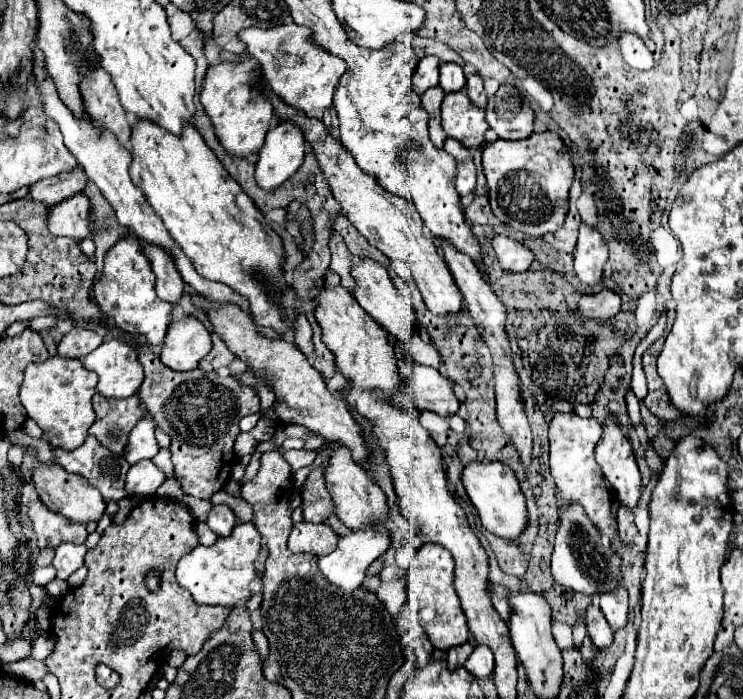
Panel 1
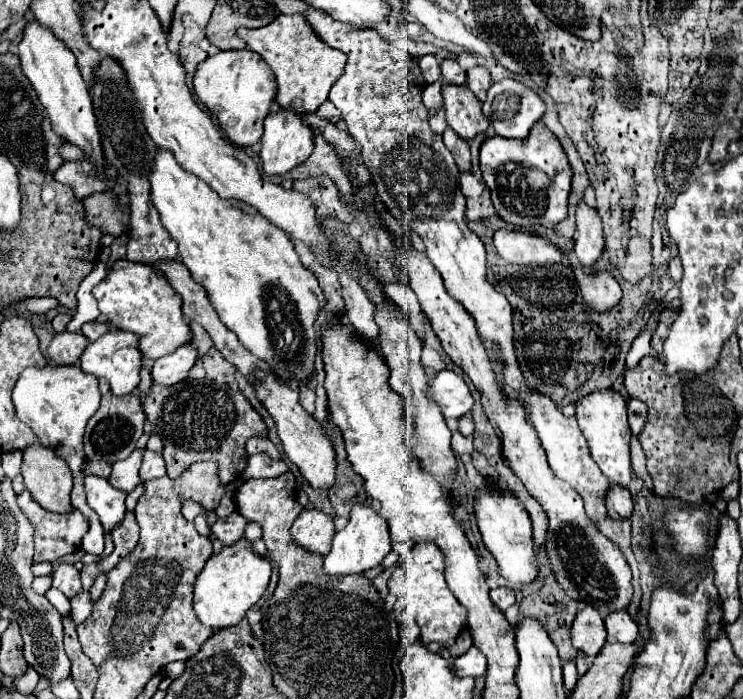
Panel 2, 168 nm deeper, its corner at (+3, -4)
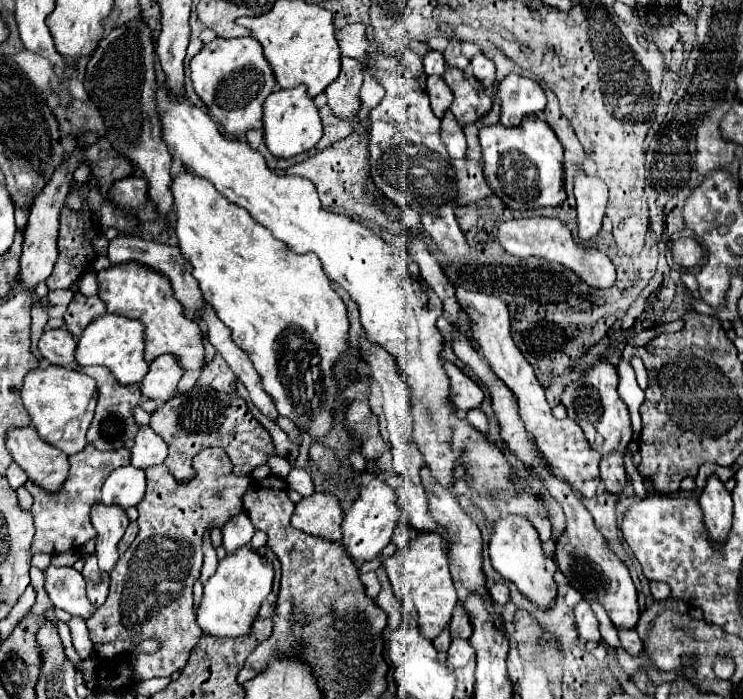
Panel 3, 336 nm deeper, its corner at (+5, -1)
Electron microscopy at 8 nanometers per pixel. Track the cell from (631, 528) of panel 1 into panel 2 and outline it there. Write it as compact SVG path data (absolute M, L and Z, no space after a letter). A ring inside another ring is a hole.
M609 487L607 499L607 513L613 519L627 519L633 511L633 501L627 487Z

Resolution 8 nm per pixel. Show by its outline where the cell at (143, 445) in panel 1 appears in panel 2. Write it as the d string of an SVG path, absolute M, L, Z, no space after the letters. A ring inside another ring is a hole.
M135 449L127 459L113 463L113 471L111 471L109 483L115 489L119 489L123 493L131 493L137 485L141 485L141 479L139 479L141 455L143 455L143 451Z

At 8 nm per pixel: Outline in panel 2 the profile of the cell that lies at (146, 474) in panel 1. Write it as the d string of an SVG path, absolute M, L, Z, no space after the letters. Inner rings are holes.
M145 449L143 451L143 465L141 465L139 475L141 475L141 481L149 481L149 479L155 479L155 477L163 477L165 475L163 455Z

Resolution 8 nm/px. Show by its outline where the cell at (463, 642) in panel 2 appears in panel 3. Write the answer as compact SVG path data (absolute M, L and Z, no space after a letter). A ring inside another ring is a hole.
M461 604L455 606L455 612L453 612L453 618L449 624L449 632L451 632L451 638L469 638L473 632L471 620L469 620L467 612L461 608Z

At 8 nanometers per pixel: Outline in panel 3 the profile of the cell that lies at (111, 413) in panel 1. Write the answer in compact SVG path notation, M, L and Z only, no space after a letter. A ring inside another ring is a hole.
M89 366L81 368L85 374L97 380L99 388L99 402L95 410L95 418L87 432L87 442L93 444L97 450L121 450L127 440L133 440L137 436L137 422L133 418L133 408L141 402L141 390L137 386L121 386L105 366Z

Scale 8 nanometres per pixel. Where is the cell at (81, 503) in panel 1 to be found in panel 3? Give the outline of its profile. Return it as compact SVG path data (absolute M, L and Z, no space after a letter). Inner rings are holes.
M35 428L11 430L7 448L33 484L47 492L61 492L69 474L69 460L63 452L43 442Z

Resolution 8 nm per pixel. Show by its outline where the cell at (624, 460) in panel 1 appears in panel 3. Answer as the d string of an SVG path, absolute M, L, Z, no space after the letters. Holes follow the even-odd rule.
M601 360L591 368L589 374L569 384L561 396L561 402L567 406L569 416L579 422L591 448L597 450L601 456L607 456L611 452L625 454L633 434L627 404L617 394L617 378L619 376L615 366L609 360Z

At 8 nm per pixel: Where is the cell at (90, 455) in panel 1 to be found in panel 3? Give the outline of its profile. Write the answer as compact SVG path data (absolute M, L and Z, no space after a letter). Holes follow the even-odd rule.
M103 502L91 506L91 524L97 530L97 556L99 556L99 568L109 572L117 558L117 542L123 538L129 518L127 512L119 506L107 506Z

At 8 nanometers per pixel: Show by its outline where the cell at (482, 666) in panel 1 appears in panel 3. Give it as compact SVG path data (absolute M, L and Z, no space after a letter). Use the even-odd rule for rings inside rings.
M453 638L449 652L447 652L447 664L451 668L463 668L469 664L469 660L475 656L475 648L469 644L469 640Z

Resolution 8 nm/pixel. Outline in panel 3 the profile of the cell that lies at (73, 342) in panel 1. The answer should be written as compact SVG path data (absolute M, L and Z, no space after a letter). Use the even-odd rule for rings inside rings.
M67 328L45 330L39 340L41 356L57 366L71 364L75 360L75 348L77 348L77 340Z

